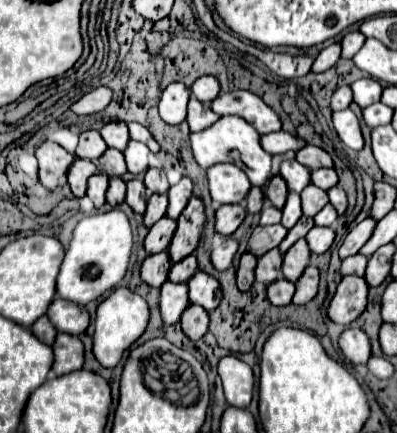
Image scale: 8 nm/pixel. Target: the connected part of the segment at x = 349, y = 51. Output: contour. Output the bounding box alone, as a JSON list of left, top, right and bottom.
[341,31,365,59]

